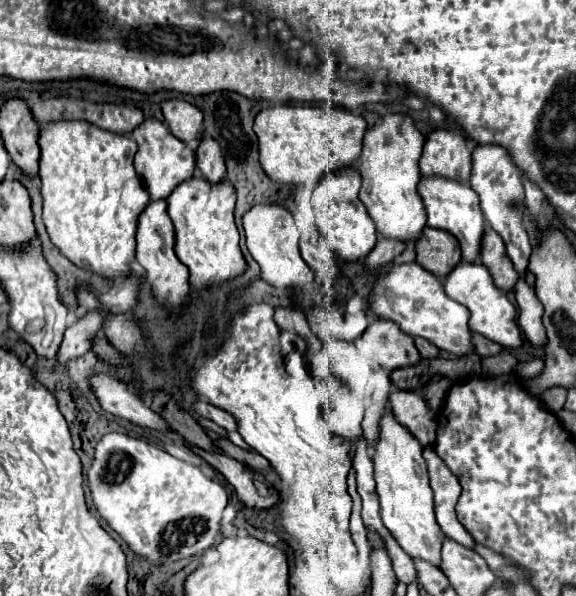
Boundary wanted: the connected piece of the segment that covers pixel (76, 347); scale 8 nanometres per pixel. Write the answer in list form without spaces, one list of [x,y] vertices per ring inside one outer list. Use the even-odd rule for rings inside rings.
[[[85,312],[81,318],[71,322],[67,332],[65,332],[63,344],[59,348],[57,364],[65,366],[71,360],[77,360],[85,352],[89,352],[91,350],[91,338],[97,332],[101,332],[101,324],[103,324],[103,316],[99,312]]]

